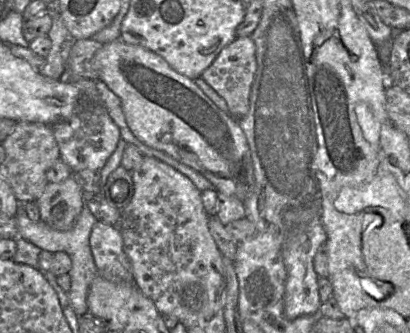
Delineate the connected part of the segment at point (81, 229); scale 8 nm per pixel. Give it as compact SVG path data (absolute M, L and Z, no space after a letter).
M86 203L82 207L82 210L76 220L75 225L68 231L58 231L50 228L46 223L42 221L33 222L30 220L21 205L19 205L16 213L18 236L26 241L37 246L41 250L55 252L65 252L71 259L71 269L68 275L71 278L71 287L68 292L68 300L71 308L77 317L88 312L87 296L90 286L97 276L97 269L92 256L89 237L93 225L96 222L96 218L91 213Z

